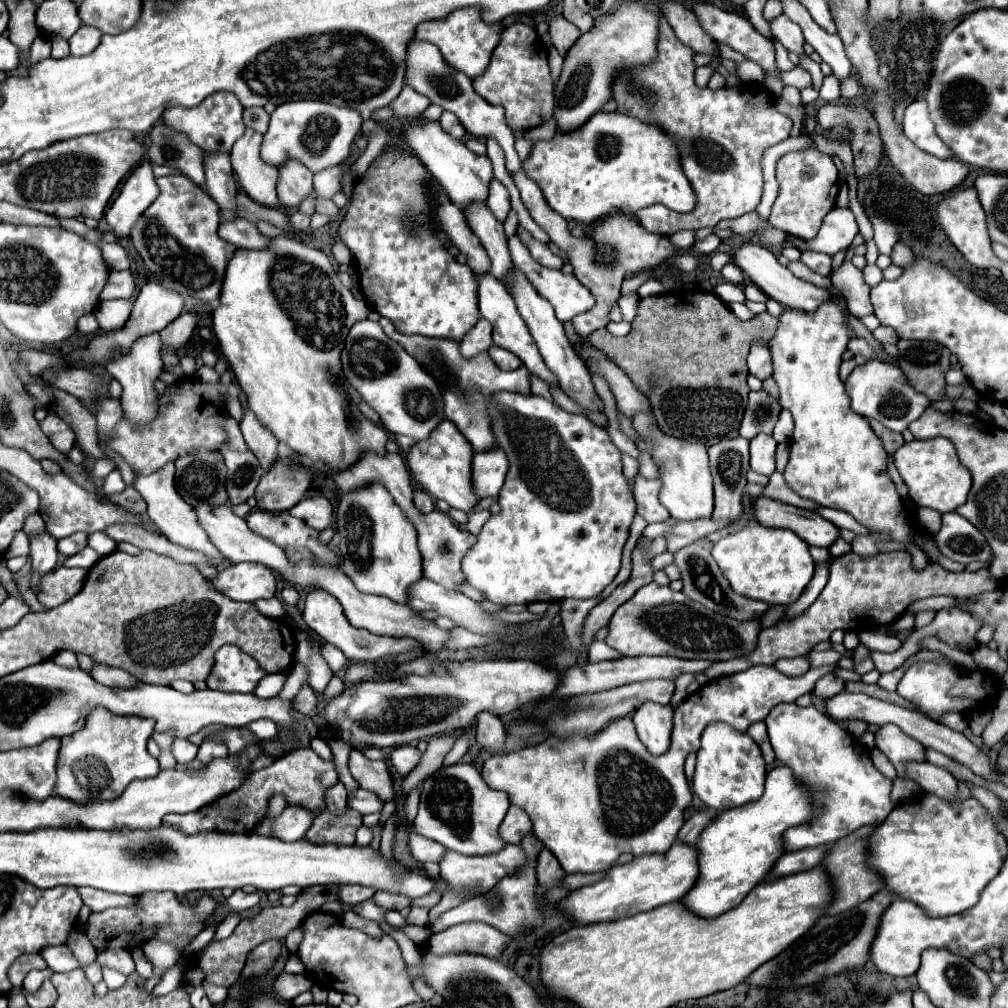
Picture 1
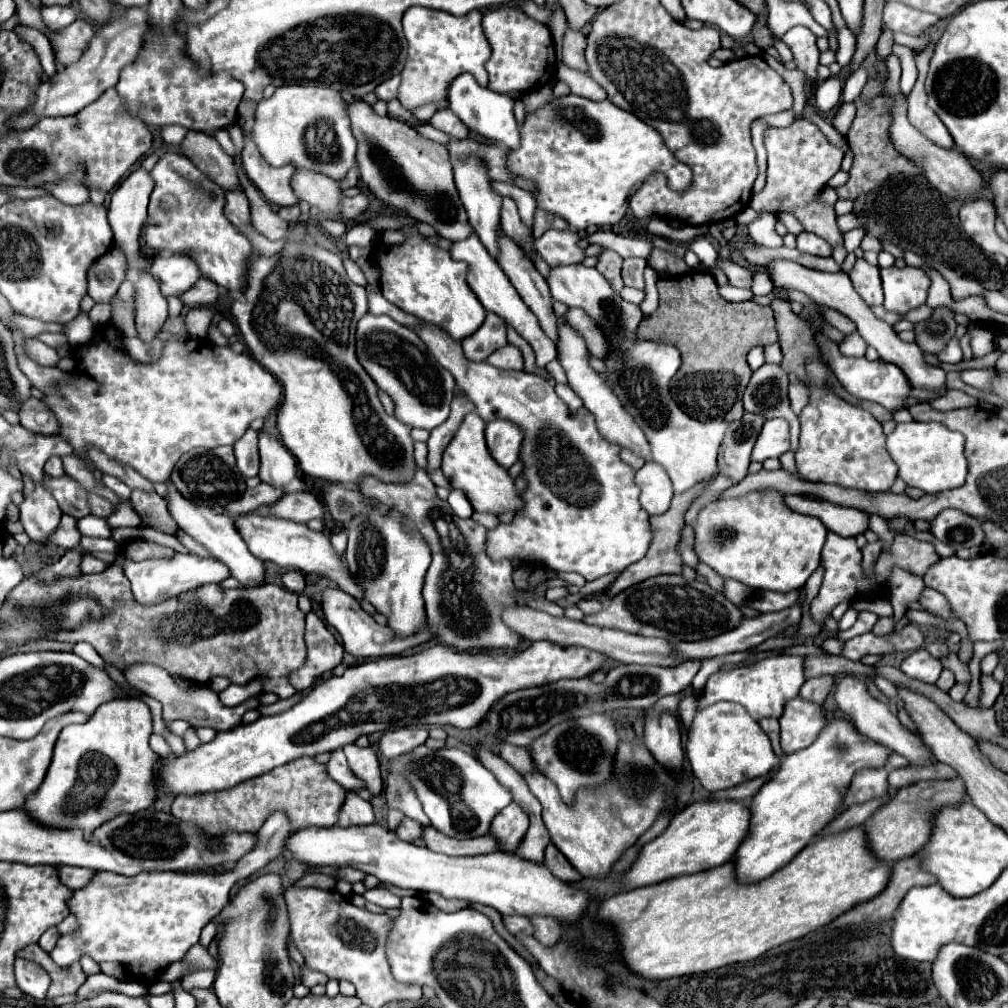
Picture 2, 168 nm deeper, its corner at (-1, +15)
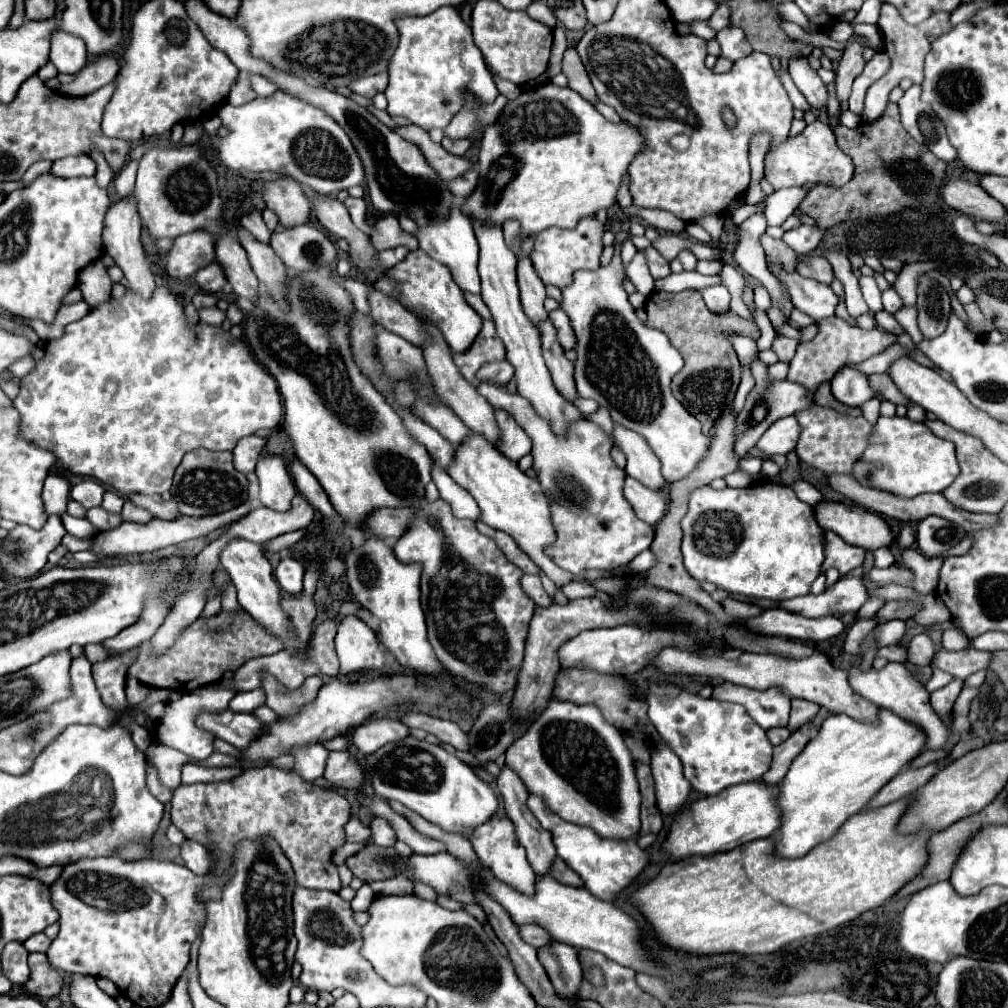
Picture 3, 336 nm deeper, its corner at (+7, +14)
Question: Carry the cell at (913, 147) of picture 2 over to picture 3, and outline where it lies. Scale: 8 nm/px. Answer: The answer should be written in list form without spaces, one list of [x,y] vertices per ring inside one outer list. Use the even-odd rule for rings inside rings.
[[[961,178],[947,180],[947,186],[943,186],[941,194],[951,208],[975,220],[987,220],[997,224],[1007,218],[1005,206],[1001,206],[995,198],[989,198],[989,194],[985,194],[977,184],[965,182]]]

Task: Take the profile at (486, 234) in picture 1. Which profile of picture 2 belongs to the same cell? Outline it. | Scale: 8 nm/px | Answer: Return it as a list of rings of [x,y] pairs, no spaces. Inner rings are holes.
[[[499,231],[497,247],[499,247],[499,253],[497,253],[497,263],[499,263],[499,267],[501,267],[503,273],[509,277],[509,281],[513,283],[513,287],[517,289],[517,293],[521,295],[521,299],[527,303],[527,307],[537,315],[539,325],[541,325],[541,329],[545,331],[545,335],[547,335],[549,339],[557,341],[557,317],[553,315],[553,299],[551,299],[549,287],[547,287],[543,275],[535,269],[533,261],[523,253],[523,249],[521,249],[519,245],[515,245],[515,241],[511,241],[503,231]]]

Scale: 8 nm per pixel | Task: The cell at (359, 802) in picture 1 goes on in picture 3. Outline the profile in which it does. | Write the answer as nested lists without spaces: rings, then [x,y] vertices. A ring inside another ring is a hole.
[[[305,744],[305,746],[295,746],[293,748],[293,758],[295,758],[295,772],[303,778],[313,782],[315,778],[321,778],[325,770],[325,758],[329,752],[321,744]]]

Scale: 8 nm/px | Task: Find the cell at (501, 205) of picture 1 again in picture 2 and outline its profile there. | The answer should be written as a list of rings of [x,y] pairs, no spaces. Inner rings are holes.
[[[503,197],[503,207],[501,207],[501,227],[505,233],[509,233],[509,237],[513,237],[513,241],[525,239],[531,241],[531,231],[525,229],[525,225],[521,225],[519,213],[517,213],[517,205],[511,197]]]

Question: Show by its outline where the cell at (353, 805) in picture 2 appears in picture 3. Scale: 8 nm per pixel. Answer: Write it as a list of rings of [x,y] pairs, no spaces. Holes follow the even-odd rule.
[[[351,818],[345,826],[347,832],[347,842],[355,842],[355,844],[365,844],[371,834],[369,834],[369,826],[363,826],[357,818]]]

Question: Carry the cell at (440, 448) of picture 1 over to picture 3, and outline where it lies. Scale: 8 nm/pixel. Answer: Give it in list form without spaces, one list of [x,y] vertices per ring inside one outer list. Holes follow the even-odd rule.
[[[473,434],[473,438],[469,438],[467,446],[459,446],[455,450],[455,462],[449,466],[447,474],[459,484],[463,486],[467,492],[471,492],[471,496],[477,500],[479,508],[481,508],[481,520],[497,530],[507,532],[509,536],[515,538],[515,542],[519,544],[519,548],[529,554],[529,558],[557,584],[557,586],[565,586],[569,582],[573,582],[575,578],[581,580],[601,580],[601,578],[609,578],[613,576],[613,572],[607,570],[583,570],[581,574],[571,574],[563,568],[559,568],[547,554],[545,554],[545,546],[553,544],[557,540],[555,534],[555,526],[551,520],[551,502],[545,496],[545,492],[541,490],[541,484],[537,482],[537,478],[529,478],[527,474],[523,474],[517,466],[517,462],[505,458],[503,454],[499,454],[499,450],[485,442],[485,438],[481,438],[479,434]]]

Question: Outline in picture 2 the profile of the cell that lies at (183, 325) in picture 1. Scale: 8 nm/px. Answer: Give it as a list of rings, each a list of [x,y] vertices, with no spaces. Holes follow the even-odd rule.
[[[199,279],[183,297],[183,305],[187,309],[195,309],[195,307],[205,307],[205,305],[211,305],[215,303],[217,299],[217,285],[213,285],[213,281],[205,281],[205,279]]]

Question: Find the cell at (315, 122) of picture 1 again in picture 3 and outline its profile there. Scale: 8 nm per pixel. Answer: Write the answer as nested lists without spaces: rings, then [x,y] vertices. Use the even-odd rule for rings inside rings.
[[[277,90],[273,96],[267,98],[255,98],[253,102],[245,106],[231,106],[225,104],[219,114],[223,126],[229,130],[225,138],[219,140],[219,158],[221,162],[231,170],[247,170],[247,172],[277,172],[283,176],[291,176],[301,184],[311,186],[313,190],[321,194],[339,194],[341,190],[347,190],[355,184],[365,182],[365,168],[363,162],[347,136],[347,132],[323,110],[309,106],[307,102],[301,102],[299,98],[293,98],[281,90]]]

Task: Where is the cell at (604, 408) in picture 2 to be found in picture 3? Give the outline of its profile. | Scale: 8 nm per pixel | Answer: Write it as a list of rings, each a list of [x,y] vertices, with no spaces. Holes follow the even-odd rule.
[[[615,424],[615,444],[625,452],[627,456],[627,466],[625,472],[639,480],[643,486],[651,490],[663,490],[665,488],[665,478],[661,474],[661,462],[649,450],[649,444],[639,436],[633,434],[631,430],[625,430],[623,426]]]

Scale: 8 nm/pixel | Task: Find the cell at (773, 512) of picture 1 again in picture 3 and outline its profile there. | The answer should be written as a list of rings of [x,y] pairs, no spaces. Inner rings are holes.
[[[821,502],[815,508],[815,516],[825,530],[837,532],[851,546],[877,550],[893,542],[891,526],[879,514],[865,508],[841,502]]]

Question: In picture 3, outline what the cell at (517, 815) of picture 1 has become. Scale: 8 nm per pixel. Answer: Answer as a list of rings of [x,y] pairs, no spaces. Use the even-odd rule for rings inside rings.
[[[493,816],[489,818],[485,824],[489,824],[487,828],[477,826],[475,832],[469,836],[471,844],[473,844],[473,850],[477,852],[481,864],[501,882],[505,882],[507,886],[515,888],[517,892],[521,894],[527,894],[527,896],[533,896],[535,894],[535,872],[533,868],[529,866],[527,862],[527,856],[525,856],[525,848],[519,844],[517,836],[515,836],[515,826],[509,818],[499,818],[499,816]]]

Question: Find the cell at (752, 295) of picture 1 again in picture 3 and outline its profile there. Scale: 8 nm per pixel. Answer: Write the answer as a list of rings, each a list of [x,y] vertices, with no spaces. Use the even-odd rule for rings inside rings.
[[[759,286],[759,288],[755,288],[755,306],[757,308],[761,308],[761,310],[769,310],[769,306],[771,306],[771,298],[769,298],[769,292],[763,288],[763,286]]]

